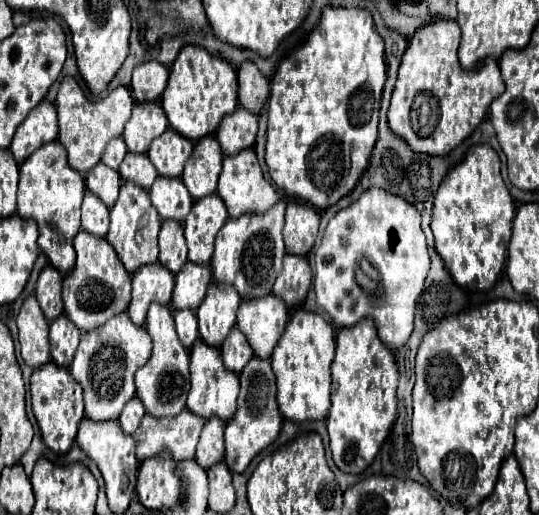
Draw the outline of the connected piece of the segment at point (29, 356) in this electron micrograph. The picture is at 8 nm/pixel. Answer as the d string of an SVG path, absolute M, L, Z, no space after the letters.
M27 296L17 316L21 356L27 366L37 368L49 362L49 324L35 296Z

